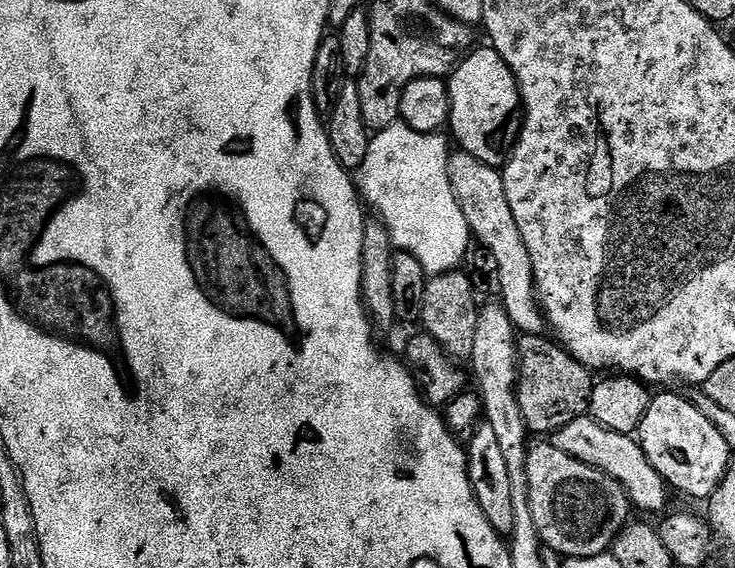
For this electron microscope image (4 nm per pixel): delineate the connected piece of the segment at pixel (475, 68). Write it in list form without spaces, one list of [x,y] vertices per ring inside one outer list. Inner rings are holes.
[[[476,46],[461,59],[446,81],[451,139],[456,139],[460,143],[457,145],[478,158],[478,162],[503,169],[510,142],[515,141],[518,135],[518,113],[522,108],[520,88],[516,85],[510,66],[506,66],[504,59],[491,46]]]

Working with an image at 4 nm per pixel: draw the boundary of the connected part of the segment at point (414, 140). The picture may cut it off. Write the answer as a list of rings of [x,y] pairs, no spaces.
[[[405,122],[391,124],[369,139],[366,162],[362,162],[358,170],[358,191],[363,203],[380,215],[377,216],[379,223],[388,231],[393,249],[408,252],[418,258],[429,277],[457,271],[465,263],[467,244],[474,240],[466,222],[466,214],[462,214],[462,206],[458,206],[454,186],[450,184],[450,147],[448,148],[449,141],[444,141],[442,136],[417,135]]]

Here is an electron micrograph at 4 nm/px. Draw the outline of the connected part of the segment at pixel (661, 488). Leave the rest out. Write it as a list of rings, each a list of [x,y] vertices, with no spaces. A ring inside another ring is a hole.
[[[591,415],[579,416],[570,422],[570,426],[562,426],[562,430],[551,433],[550,443],[563,452],[569,452],[578,462],[586,462],[586,466],[594,466],[599,472],[608,472],[628,491],[633,505],[644,512],[663,513],[668,504],[670,489],[664,480],[650,466],[646,454],[632,436],[623,436],[614,430],[606,430]]]

